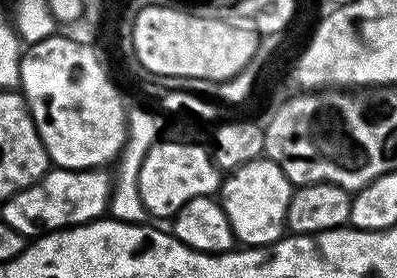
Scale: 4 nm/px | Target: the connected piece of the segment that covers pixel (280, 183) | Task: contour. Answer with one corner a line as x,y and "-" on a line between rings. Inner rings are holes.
267,158
245,160
241,168
231,169
223,177
218,203
228,215
233,237
241,245
263,246
274,244
285,235
293,191
293,181
279,164

